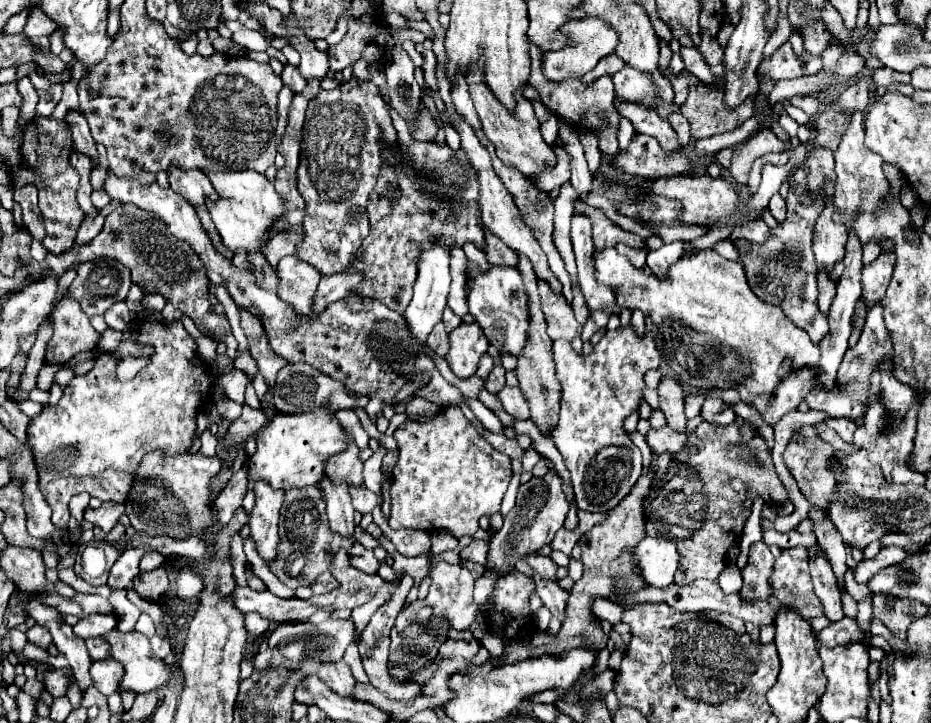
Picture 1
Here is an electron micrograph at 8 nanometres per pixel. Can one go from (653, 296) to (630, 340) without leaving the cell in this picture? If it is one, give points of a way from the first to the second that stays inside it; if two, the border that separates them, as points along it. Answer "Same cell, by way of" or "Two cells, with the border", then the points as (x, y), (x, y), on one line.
Two cells, with the border (646, 314), (652, 316), (654, 324), (652, 333), (654, 339), (656, 340), (657, 348), (661, 353), (661, 363), (658, 369)

